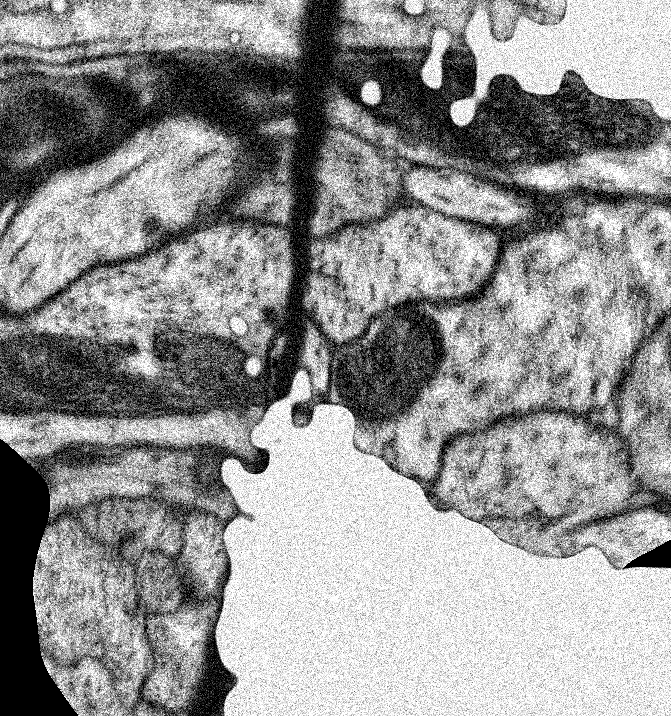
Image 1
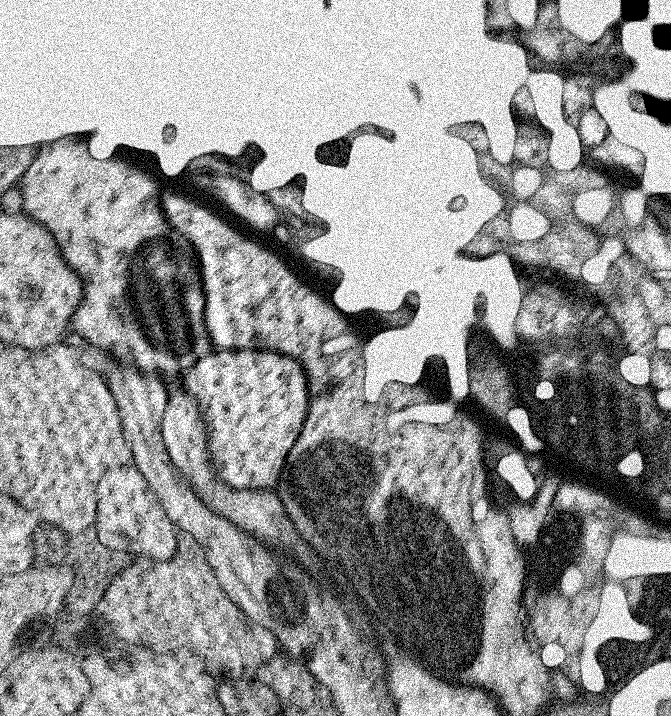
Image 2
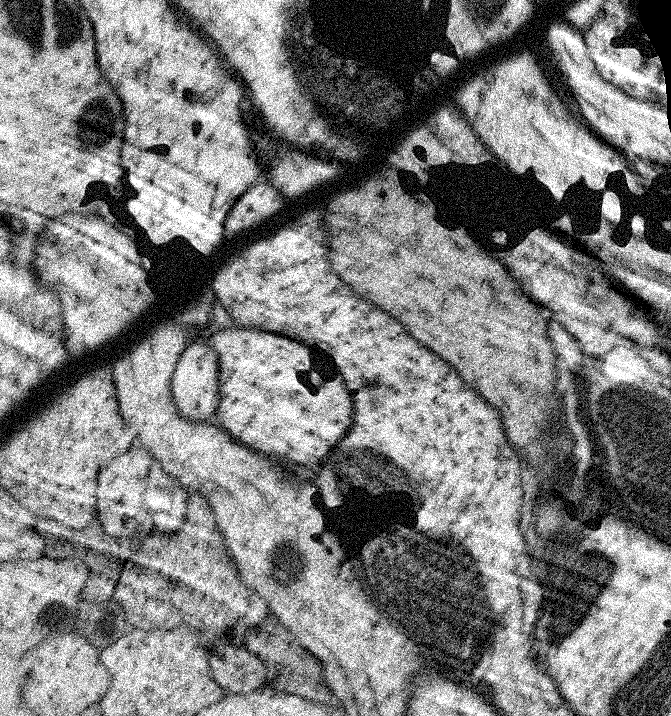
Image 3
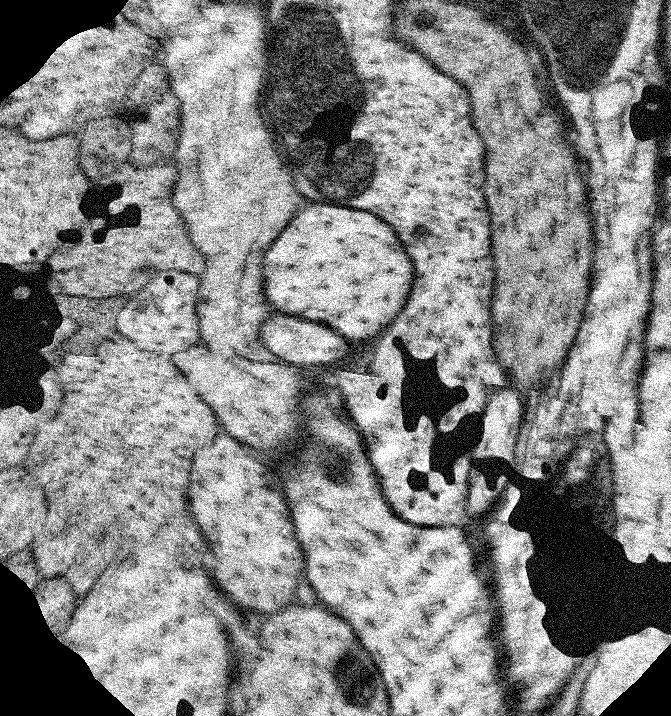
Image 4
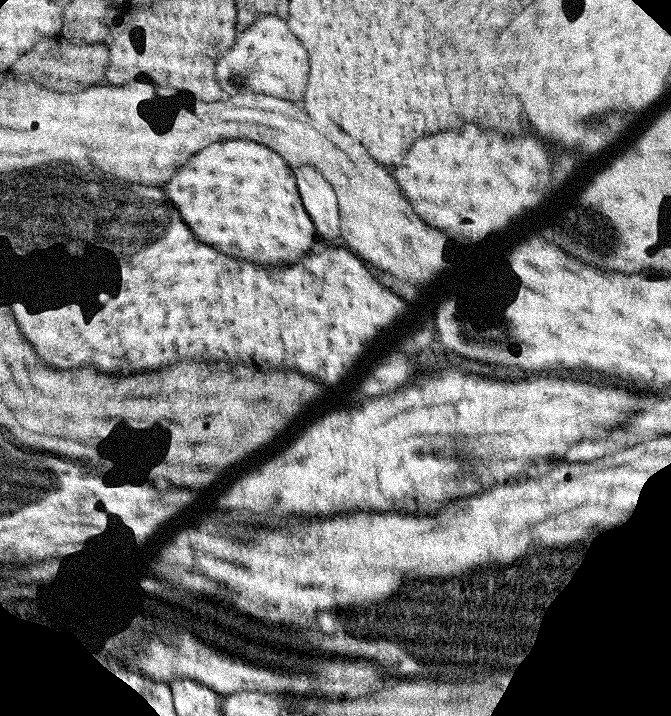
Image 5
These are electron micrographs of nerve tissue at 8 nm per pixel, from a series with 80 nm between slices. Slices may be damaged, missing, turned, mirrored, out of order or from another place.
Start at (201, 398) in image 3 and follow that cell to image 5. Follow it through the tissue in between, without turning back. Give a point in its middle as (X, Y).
(316, 196)

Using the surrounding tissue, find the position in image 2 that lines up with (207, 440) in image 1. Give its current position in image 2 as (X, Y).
(304, 578)

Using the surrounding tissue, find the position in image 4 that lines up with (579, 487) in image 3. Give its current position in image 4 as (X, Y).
(496, 36)

